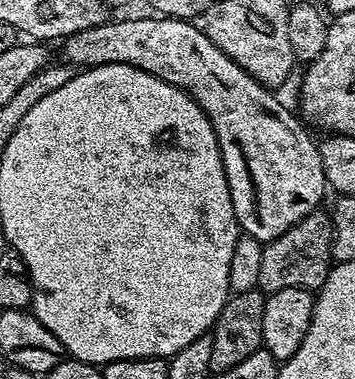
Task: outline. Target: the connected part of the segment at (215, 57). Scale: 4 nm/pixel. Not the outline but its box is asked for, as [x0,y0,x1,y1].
[62,17,328,241]

